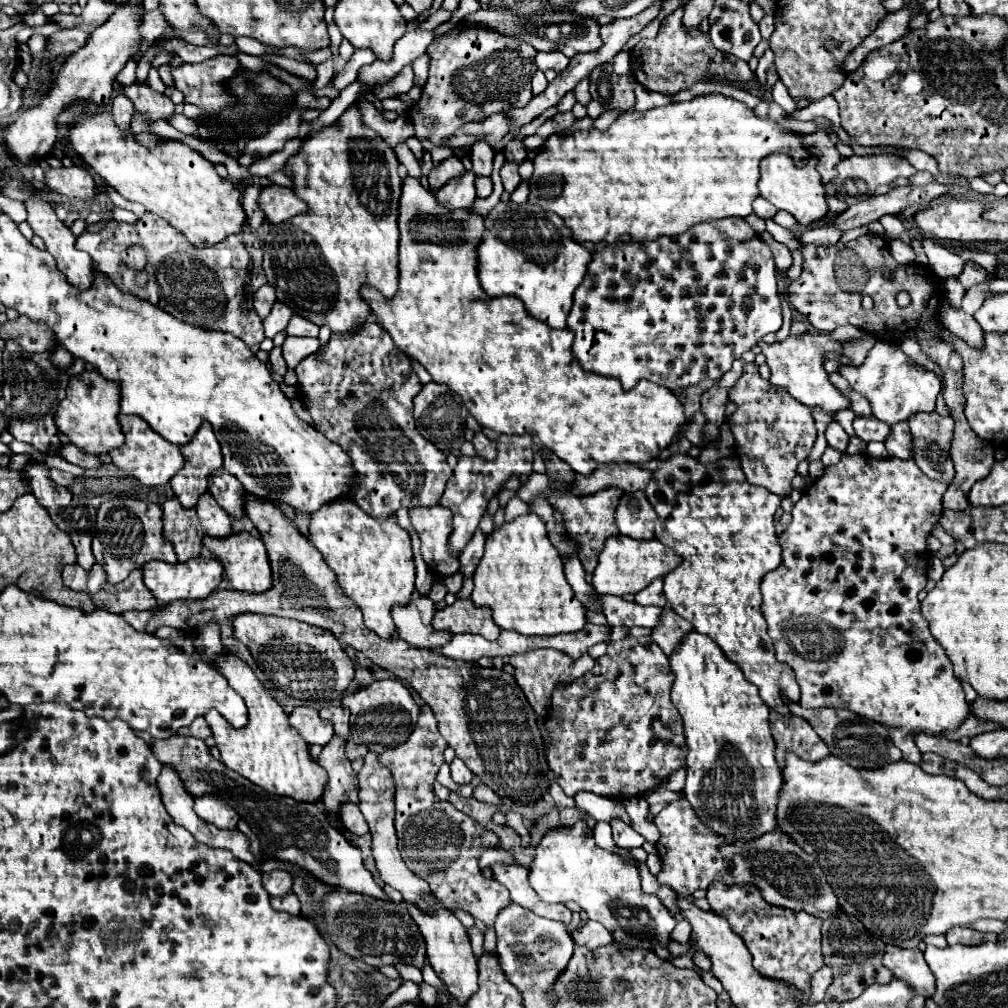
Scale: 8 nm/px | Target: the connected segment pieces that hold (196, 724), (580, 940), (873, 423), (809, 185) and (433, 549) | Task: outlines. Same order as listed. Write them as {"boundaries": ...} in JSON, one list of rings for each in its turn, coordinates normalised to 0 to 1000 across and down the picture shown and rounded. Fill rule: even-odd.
{"boundaries":[[[[193,712],[191,714],[191,718],[189,720],[186,720],[186,722],[180,722],[178,724],[178,728],[180,730],[191,730],[191,732],[199,732],[199,734],[203,734],[203,732],[207,732],[209,730],[209,724],[207,724],[207,720],[205,720],[205,716],[203,716],[203,712]]],[[[586,913],[576,923],[572,923],[570,917],[566,917],[566,931],[570,933],[570,937],[582,938],[582,940],[592,940],[592,938],[606,937],[606,927],[596,917],[586,915]]],[[[854,413],[846,419],[846,425],[850,429],[850,433],[858,438],[876,438],[884,425],[880,421],[876,421],[874,417],[870,417],[868,413]]],[[[769,152],[755,159],[755,194],[771,204],[771,208],[783,210],[795,224],[805,224],[820,214],[820,198],[814,183],[814,175],[809,169],[811,159],[803,157],[797,167],[789,167],[788,159],[779,152]]],[[[439,502],[410,504],[406,508],[408,522],[418,536],[418,552],[426,565],[436,571],[449,571],[455,565],[455,548],[445,548],[445,532],[449,528],[449,510]]]]}

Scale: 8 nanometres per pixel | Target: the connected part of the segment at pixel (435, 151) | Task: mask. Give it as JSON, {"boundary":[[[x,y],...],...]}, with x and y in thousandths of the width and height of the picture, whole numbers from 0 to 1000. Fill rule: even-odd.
{"boundary":[[[419,139],[418,143],[419,143],[419,146],[421,149],[424,149],[428,152],[429,160],[432,163],[448,155],[448,148],[447,147],[445,147],[445,149],[447,149],[447,153],[445,153],[445,151],[443,151],[443,146],[433,145],[433,144],[429,143],[426,139]]]}

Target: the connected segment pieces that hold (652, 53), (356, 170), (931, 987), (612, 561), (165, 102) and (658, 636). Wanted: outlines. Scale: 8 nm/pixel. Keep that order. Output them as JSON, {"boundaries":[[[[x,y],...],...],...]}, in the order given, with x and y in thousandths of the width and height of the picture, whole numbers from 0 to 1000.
{"boundaries":[[[[672,8],[668,14],[664,14],[654,28],[652,38],[648,40],[636,40],[628,52],[626,52],[626,71],[634,83],[638,83],[642,89],[656,91],[656,93],[670,93],[689,81],[697,81],[705,75],[713,75],[717,79],[731,79],[731,81],[743,81],[749,77],[743,63],[737,60],[731,60],[729,56],[721,56],[707,48],[705,40],[695,34],[693,30],[680,32],[676,24],[676,8]]],[[[346,105],[334,123],[305,137],[297,153],[289,155],[281,167],[293,173],[293,192],[307,202],[309,210],[281,220],[265,234],[261,244],[263,274],[275,290],[275,298],[285,302],[293,312],[314,323],[328,325],[330,331],[354,329],[354,321],[360,321],[368,312],[366,302],[358,296],[358,286],[370,284],[378,292],[392,292],[396,284],[394,202],[398,177],[394,173],[394,155],[386,151],[380,137],[358,123],[354,107]]],[[[880,938],[876,956],[888,966],[888,970],[900,972],[908,986],[924,990],[928,984],[928,968],[922,962],[916,944],[912,940],[898,942],[890,938]]],[[[606,532],[600,538],[598,548],[594,550],[594,560],[588,567],[588,583],[594,589],[608,589],[608,591],[630,590],[640,581],[644,581],[650,573],[662,571],[676,560],[676,552],[670,550],[666,544],[658,542],[654,536],[628,536],[624,532]]],[[[130,83],[130,85],[124,85],[124,91],[122,91],[134,105],[134,109],[138,113],[144,113],[150,121],[156,121],[156,119],[168,119],[172,115],[172,107],[174,103],[162,95],[162,93],[156,93],[154,89],[148,87],[148,83]]],[[[662,605],[656,613],[656,619],[652,623],[648,623],[646,633],[654,639],[654,643],[666,651],[666,647],[670,647],[670,641],[688,625],[688,621],[678,615],[676,611],[672,611],[668,605]]]]}

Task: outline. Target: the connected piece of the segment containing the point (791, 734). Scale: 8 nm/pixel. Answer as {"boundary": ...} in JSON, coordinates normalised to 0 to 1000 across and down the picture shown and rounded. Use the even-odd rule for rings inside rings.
{"boundary":[[[765,706],[763,720],[771,738],[769,752],[773,762],[779,762],[779,750],[783,746],[791,748],[795,754],[801,756],[811,756],[822,750],[822,742],[814,736],[814,732],[809,728],[809,724],[801,714]]]}

